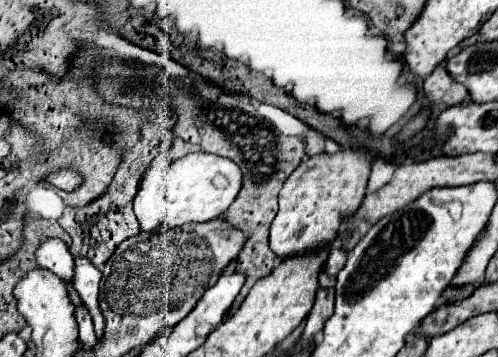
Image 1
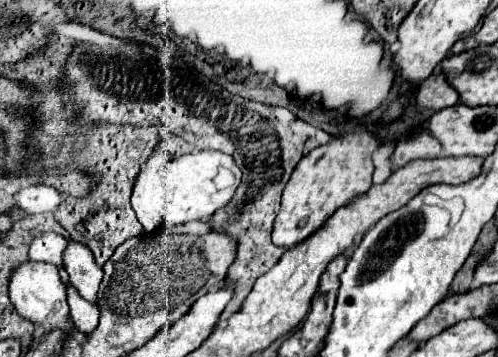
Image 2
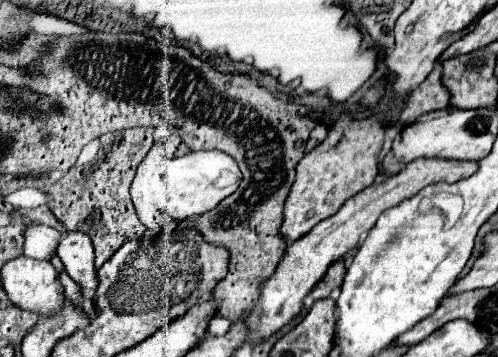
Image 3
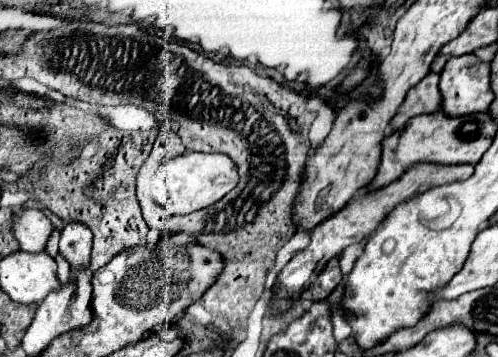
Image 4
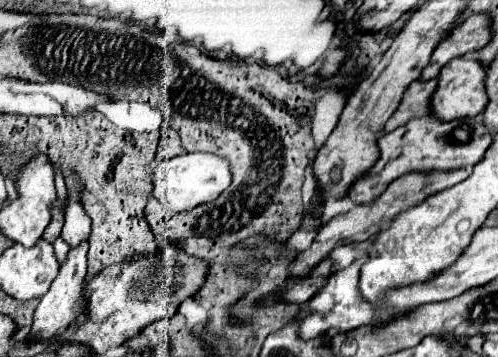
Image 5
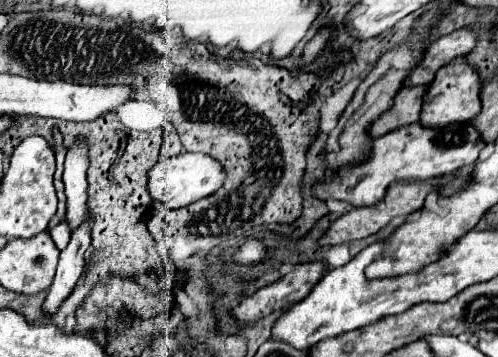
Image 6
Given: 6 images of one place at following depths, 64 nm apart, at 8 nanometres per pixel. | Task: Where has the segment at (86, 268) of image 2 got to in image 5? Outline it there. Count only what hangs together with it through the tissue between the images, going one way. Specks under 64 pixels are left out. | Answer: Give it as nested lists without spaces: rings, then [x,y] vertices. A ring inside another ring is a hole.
[[[76,174],[68,176],[66,180],[70,190],[70,204],[66,208],[66,222],[62,228],[62,238],[70,248],[76,248],[76,244],[82,244],[90,238],[90,218],[86,216],[80,198],[78,198],[78,178]]]

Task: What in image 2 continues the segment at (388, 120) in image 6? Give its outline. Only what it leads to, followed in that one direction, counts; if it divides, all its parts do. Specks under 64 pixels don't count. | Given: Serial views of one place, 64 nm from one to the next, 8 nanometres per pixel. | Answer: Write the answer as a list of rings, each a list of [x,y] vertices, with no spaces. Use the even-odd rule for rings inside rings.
[[[436,66],[432,76],[428,76],[420,86],[416,94],[416,104],[420,108],[430,110],[442,110],[448,106],[454,106],[460,100],[460,94],[456,88],[452,88],[442,72],[442,66]]]

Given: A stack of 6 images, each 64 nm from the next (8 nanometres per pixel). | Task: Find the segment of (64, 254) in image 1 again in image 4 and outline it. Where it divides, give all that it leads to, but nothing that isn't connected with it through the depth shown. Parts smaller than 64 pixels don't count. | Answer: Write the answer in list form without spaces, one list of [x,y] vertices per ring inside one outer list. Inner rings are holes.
[[[26,208],[14,216],[14,236],[24,252],[42,252],[52,234],[50,220],[36,208]]]

